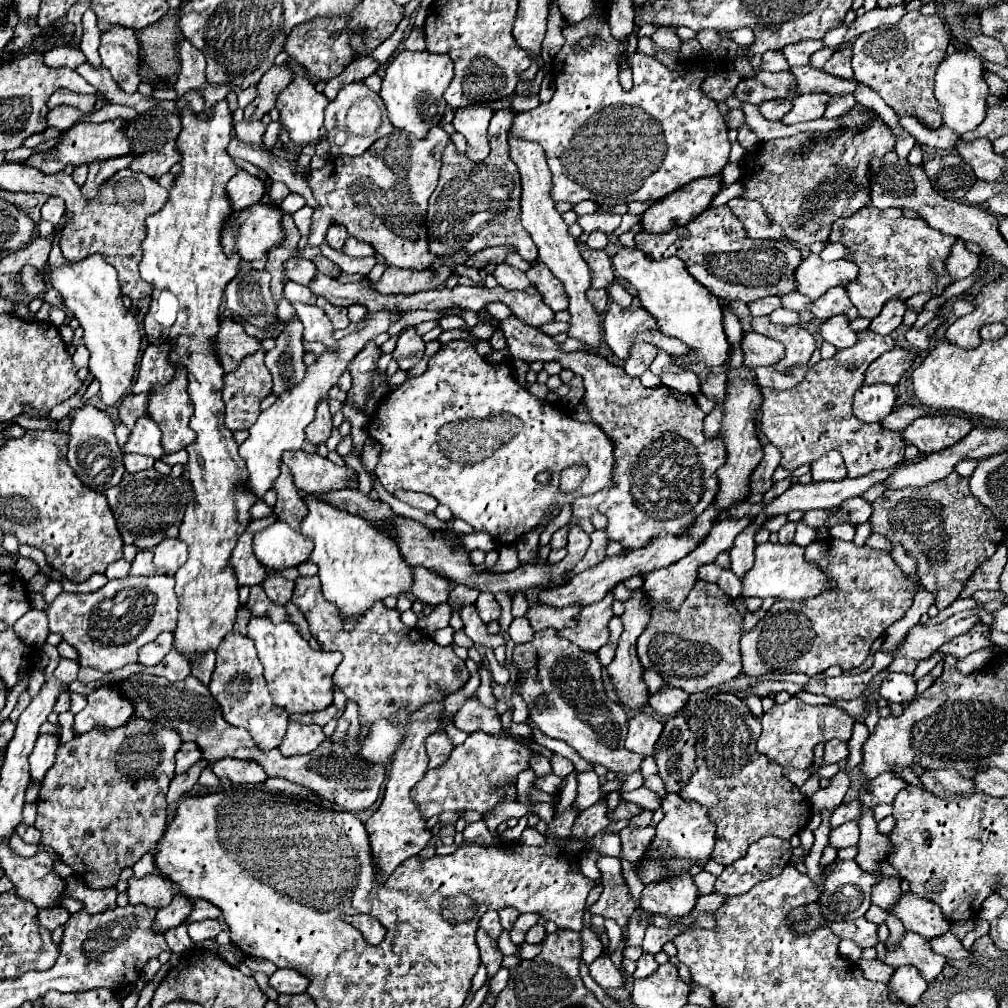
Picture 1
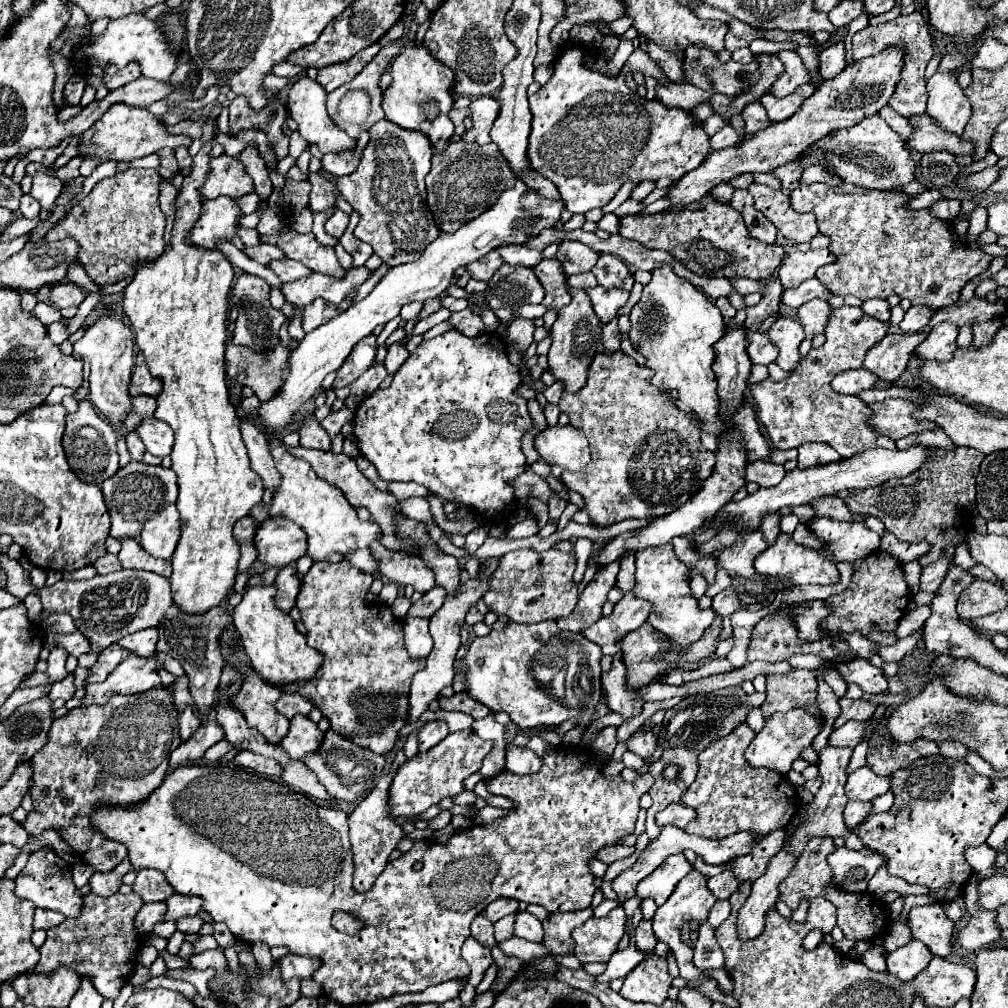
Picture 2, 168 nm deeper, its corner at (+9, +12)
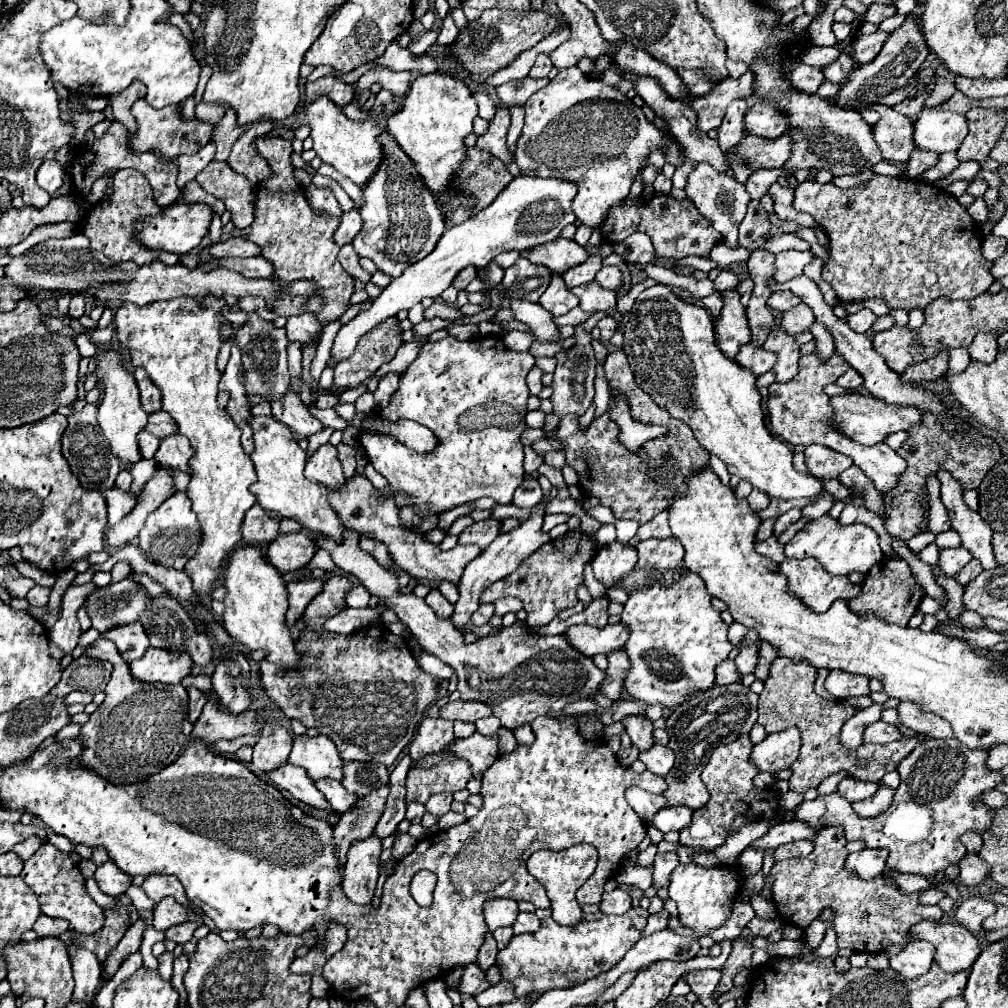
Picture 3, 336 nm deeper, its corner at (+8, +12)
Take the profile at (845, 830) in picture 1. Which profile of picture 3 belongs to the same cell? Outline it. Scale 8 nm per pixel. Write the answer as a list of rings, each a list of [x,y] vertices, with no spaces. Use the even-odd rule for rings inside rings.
[[[880,784],[880,790],[872,798],[854,802],[852,808],[860,818],[874,818],[874,816],[880,816],[882,812],[888,810],[888,806],[892,802],[892,796],[894,796],[894,790]]]

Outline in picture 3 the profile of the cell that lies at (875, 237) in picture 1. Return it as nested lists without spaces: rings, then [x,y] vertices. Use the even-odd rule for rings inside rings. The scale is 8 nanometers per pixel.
[[[876,176],[870,182],[866,182],[864,188],[836,188],[834,184],[818,184],[818,182],[802,182],[796,190],[794,190],[794,202],[792,202],[794,210],[798,212],[808,212],[816,218],[816,222],[824,228],[824,232],[828,234],[830,240],[830,262],[824,266],[822,270],[822,278],[834,288],[838,300],[866,300],[866,298],[884,298],[888,302],[890,308],[904,308],[904,310],[914,310],[914,308],[926,308],[932,300],[936,298],[948,298],[948,300],[970,300],[976,298],[980,294],[984,294],[990,284],[994,282],[994,276],[990,274],[992,262],[984,258],[982,254],[982,234],[978,224],[968,216],[966,208],[962,204],[958,204],[958,200],[954,196],[950,196],[946,190],[926,182],[926,180],[908,180],[908,178],[888,178],[888,176]]]

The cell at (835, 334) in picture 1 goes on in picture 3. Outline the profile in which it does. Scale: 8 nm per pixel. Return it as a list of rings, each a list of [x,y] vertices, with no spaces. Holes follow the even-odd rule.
[[[798,304],[792,310],[784,312],[780,326],[788,332],[788,334],[800,334],[810,330],[810,326],[816,322],[816,316],[812,312],[812,308],[808,308],[808,304]]]

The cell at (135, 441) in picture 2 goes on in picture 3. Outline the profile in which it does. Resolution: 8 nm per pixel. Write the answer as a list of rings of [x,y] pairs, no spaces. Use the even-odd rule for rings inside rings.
[[[144,430],[138,434],[138,448],[140,448],[142,458],[152,458],[154,452],[158,450],[158,444],[160,444],[160,440],[156,436],[152,436]]]

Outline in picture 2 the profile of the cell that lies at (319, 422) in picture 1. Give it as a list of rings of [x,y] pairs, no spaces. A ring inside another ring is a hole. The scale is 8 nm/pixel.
[[[311,416],[305,418],[303,426],[299,428],[301,434],[301,446],[303,448],[315,448],[315,450],[331,450],[331,438],[327,432],[323,432],[321,424]]]

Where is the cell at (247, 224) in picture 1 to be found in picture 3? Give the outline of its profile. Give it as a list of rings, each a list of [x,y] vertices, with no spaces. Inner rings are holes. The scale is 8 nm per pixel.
[[[174,202],[172,206],[164,208],[164,212],[160,212],[158,216],[140,218],[136,224],[136,238],[146,248],[168,250],[168,252],[176,252],[178,256],[182,256],[202,242],[202,238],[208,234],[212,216],[214,216],[214,210],[206,204],[176,204]]]

